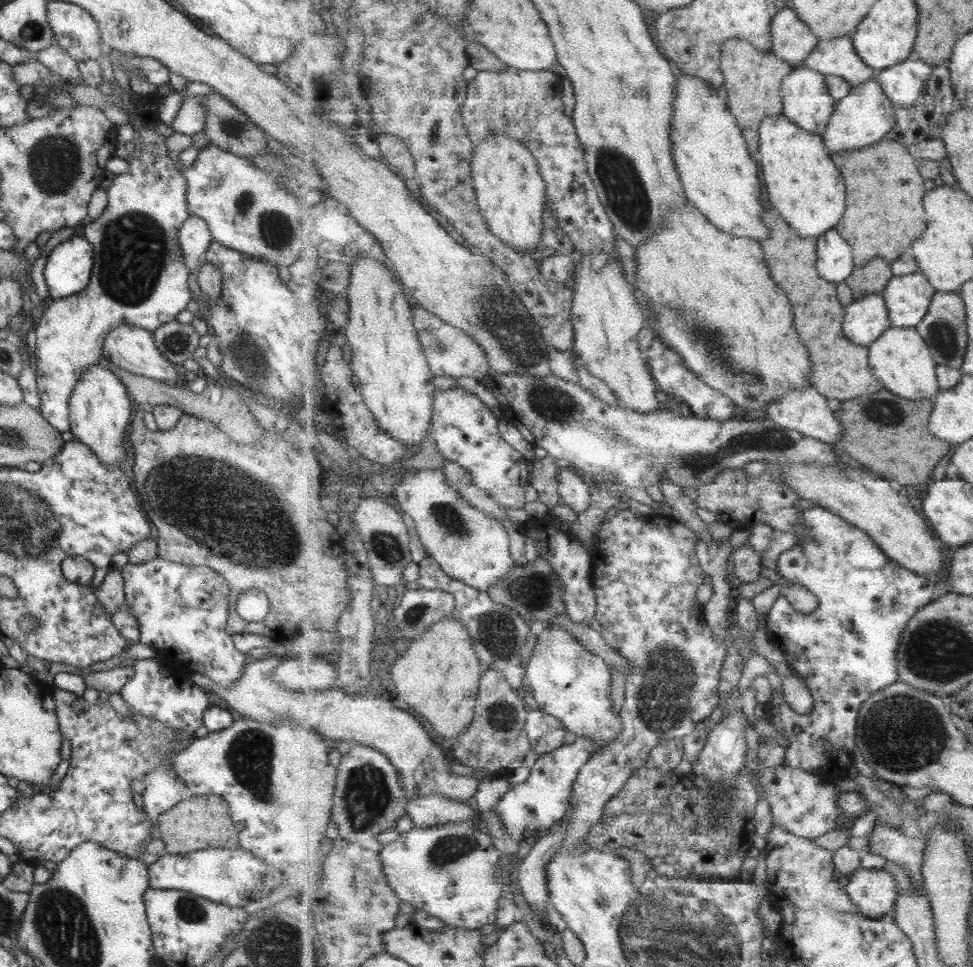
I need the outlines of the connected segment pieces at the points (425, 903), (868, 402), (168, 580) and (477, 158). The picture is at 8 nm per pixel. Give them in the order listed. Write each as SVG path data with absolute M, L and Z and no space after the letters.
M472 822L449 823L435 827L415 826L400 833L398 839L384 846L381 861L393 890L402 902L408 902L415 909L426 911L444 924L476 930L482 926L496 924L506 884L503 868L497 867L502 855L490 837L481 824Z
M886 388L866 397L842 401L835 413L844 425L845 436L835 446L842 449L844 454L857 465L877 472L897 486L923 484L923 482L927 482L927 485L929 485L929 472L935 470L939 460L951 452L951 444L935 437L932 430L929 429L933 409L934 399L929 401L925 399L919 401L907 400L893 394Z
M157 556L141 564L126 563L117 571L123 580L124 604L139 629L138 642L151 646L163 659L170 658L185 664L191 673L202 674L221 688L241 678L246 665L245 656L234 647L232 636L225 632L230 591L220 574L206 566L187 566Z
M497 133L477 142L472 158L472 177L481 214L489 228L518 251L534 251L544 236L547 185L536 157L519 139Z

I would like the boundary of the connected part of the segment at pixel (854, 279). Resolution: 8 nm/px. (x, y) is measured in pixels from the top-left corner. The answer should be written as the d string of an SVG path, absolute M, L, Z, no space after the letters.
M877 257L871 263L856 268L846 283L852 288L853 299L859 301L869 295L882 293L893 277L891 263Z

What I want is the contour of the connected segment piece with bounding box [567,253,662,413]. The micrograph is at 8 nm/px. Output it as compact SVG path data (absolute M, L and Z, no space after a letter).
M593 253L583 255L580 263L572 272L576 298L573 301L573 325L576 328L576 344L570 354L574 367L585 367L587 372L605 381L621 399L623 406L639 412L655 412L662 408L662 403L657 400L657 392L652 370L648 366L648 358L645 351L640 348L638 337L644 331L645 314L637 300L636 287L625 278L623 266L619 261L605 253Z

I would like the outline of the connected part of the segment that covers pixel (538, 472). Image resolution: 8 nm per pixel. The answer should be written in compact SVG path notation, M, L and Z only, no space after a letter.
M549 454L540 458L540 463L533 464L532 486L537 490L538 498L548 508L553 508L559 504L562 496L558 491L558 474L560 470L555 464L555 460Z

